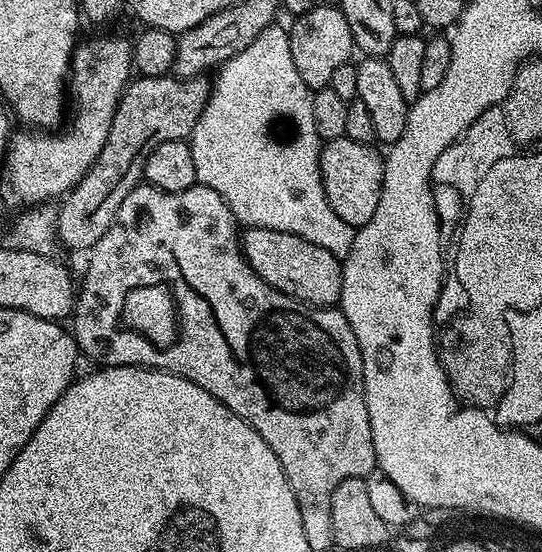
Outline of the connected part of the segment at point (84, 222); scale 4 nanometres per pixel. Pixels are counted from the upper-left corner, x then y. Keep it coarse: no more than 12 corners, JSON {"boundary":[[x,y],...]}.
{"boundary":[[136,76],[62,198],[60,246],[89,251],[157,143],[190,138],[206,76]]}

